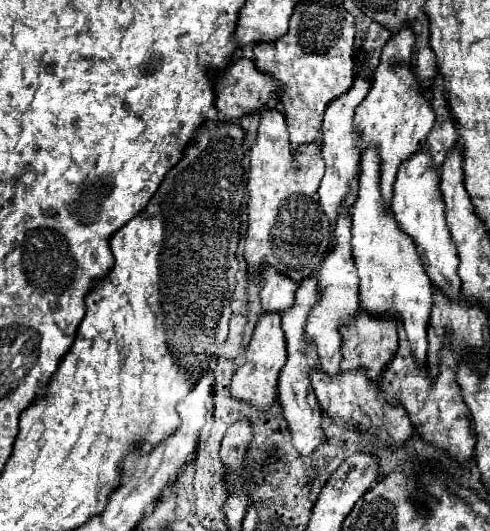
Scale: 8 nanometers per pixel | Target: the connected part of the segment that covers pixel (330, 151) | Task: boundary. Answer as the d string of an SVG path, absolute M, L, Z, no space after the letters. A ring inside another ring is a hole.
M357 77L355 85L339 99L335 99L327 111L325 111L325 119L323 119L323 159L325 159L325 175L321 179L319 185L319 197L321 197L321 207L327 213L329 221L331 221L331 229L335 227L335 217L337 217L337 207L339 201L343 201L343 197L347 195L349 183L355 179L357 167L359 167L359 151L355 149L355 141L359 137L359 133L355 133L355 125L353 125L353 113L355 107L365 99L365 95L369 93L369 81Z

